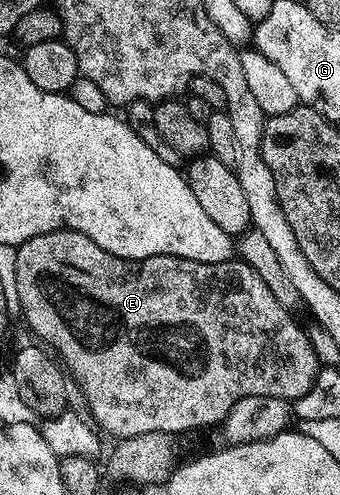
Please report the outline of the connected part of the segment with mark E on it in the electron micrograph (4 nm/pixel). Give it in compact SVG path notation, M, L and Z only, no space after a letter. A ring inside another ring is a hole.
M55 230L42 236L34 236L16 247L16 283L18 284L19 313L24 314L28 326L37 334L39 341L66 367L71 381L84 389L91 419L105 435L113 434L116 440L142 436L146 432L162 432L179 436L183 430L196 430L211 422L223 423L224 417L246 396L270 396L295 400L301 398L316 383L322 364L310 344L302 326L291 318L289 307L283 306L274 298L270 289L258 274L241 260L202 264L198 260L186 260L178 256L150 256L149 258L119 258L106 248L98 248L90 236L82 236L77 230Z

